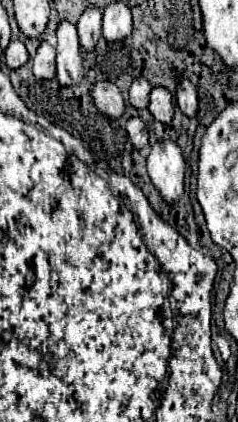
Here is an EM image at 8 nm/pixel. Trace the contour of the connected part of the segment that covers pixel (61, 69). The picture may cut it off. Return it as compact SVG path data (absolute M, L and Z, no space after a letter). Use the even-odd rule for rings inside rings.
M62 21L56 35L58 35L58 45L56 45L58 75L56 79L60 81L60 85L66 85L66 87L78 85L84 77L84 67L82 67L82 53L80 53L76 27L68 21Z

